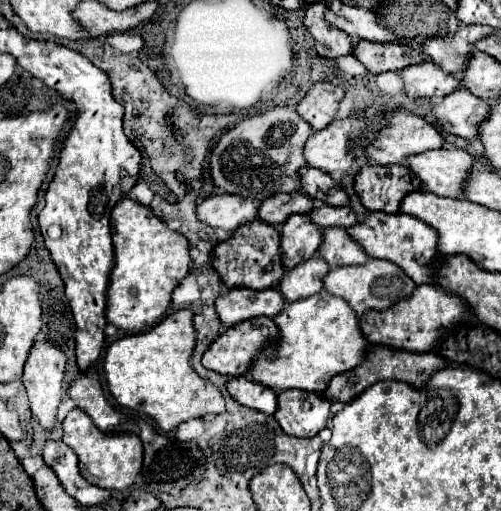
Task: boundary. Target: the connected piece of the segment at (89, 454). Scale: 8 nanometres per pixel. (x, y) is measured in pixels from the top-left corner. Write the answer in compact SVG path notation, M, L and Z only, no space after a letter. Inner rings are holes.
M72 409L66 415L62 427L64 427L62 441L68 447L72 447L72 451L78 455L80 473L88 483L98 485L108 491L112 491L112 489L124 491L134 483L136 475L142 469L142 441L134 433L106 435L96 429L92 419L82 409Z

